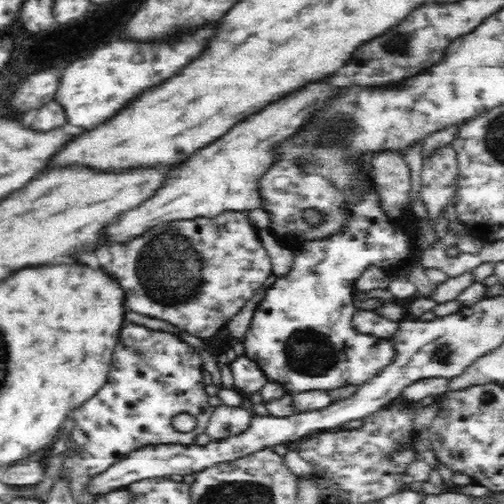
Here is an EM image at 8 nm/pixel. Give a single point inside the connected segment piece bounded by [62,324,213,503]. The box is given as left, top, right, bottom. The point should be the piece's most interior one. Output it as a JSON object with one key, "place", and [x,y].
{"place":[154,376]}

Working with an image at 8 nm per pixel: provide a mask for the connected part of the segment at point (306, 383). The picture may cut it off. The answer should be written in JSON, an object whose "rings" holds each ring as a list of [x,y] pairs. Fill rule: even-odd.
{"rings":[[[368,187],[367,190],[368,194],[352,208],[354,216],[344,234],[308,243],[300,254],[294,254],[292,269],[288,274],[278,276],[266,290],[266,298],[258,305],[258,310],[250,323],[250,330],[244,336],[244,348],[246,348],[244,354],[258,364],[258,368],[264,372],[264,376],[270,382],[280,384],[288,394],[300,394],[318,388],[336,390],[348,384],[364,384],[370,378],[374,378],[382,368],[392,364],[396,356],[396,348],[390,338],[378,338],[354,330],[352,316],[357,310],[352,304],[350,294],[352,290],[356,290],[355,280],[370,267],[370,264],[387,270],[410,264],[412,246],[409,240],[412,238],[412,232],[416,230],[414,222],[416,218],[406,214],[399,222],[389,222],[379,206],[378,194],[372,187]]]}

